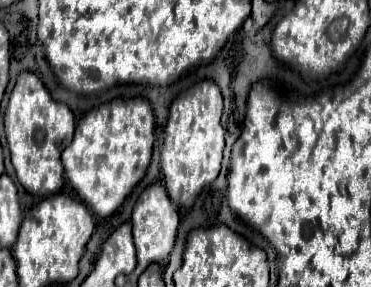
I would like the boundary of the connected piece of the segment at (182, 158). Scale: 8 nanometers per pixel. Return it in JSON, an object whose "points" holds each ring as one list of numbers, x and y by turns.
{"points":[[210,80,188,88,170,106,168,124,164,128,166,136,162,144,162,180,170,200,180,208,192,208,202,188,212,184,220,174,224,152,224,130,220,126,220,116,222,94,218,86]]}

